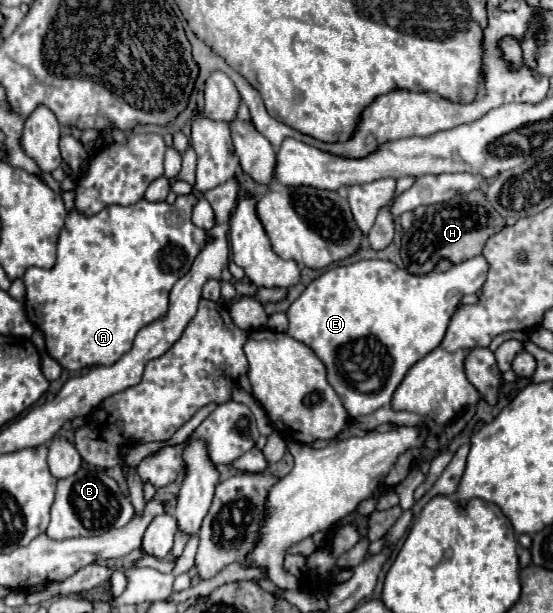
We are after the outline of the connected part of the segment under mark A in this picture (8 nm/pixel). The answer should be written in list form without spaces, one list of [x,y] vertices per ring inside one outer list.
[[[190,193],[176,197],[172,205],[142,199],[128,207],[110,205],[92,217],[80,215],[76,209],[70,211],[60,233],[56,265],[48,271],[30,267],[22,279],[26,285],[24,307],[28,319],[44,331],[50,357],[68,371],[82,371],[90,365],[114,365],[132,349],[136,333],[166,313],[174,283],[188,273],[192,261],[208,241],[206,229],[196,227],[190,219],[196,203],[198,199]]]

